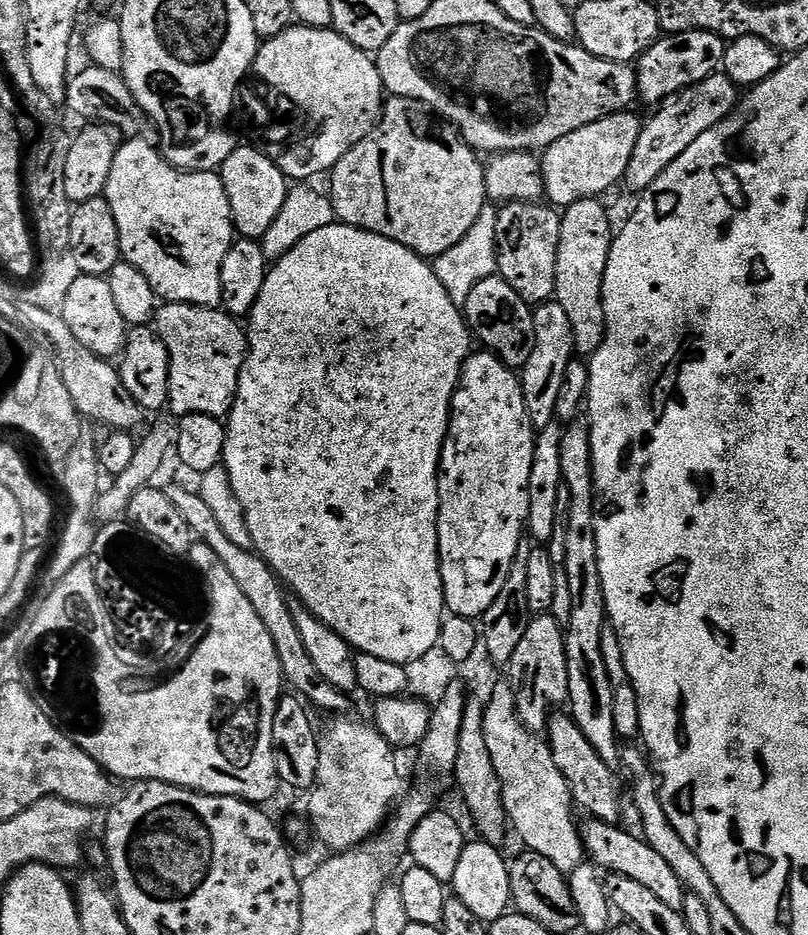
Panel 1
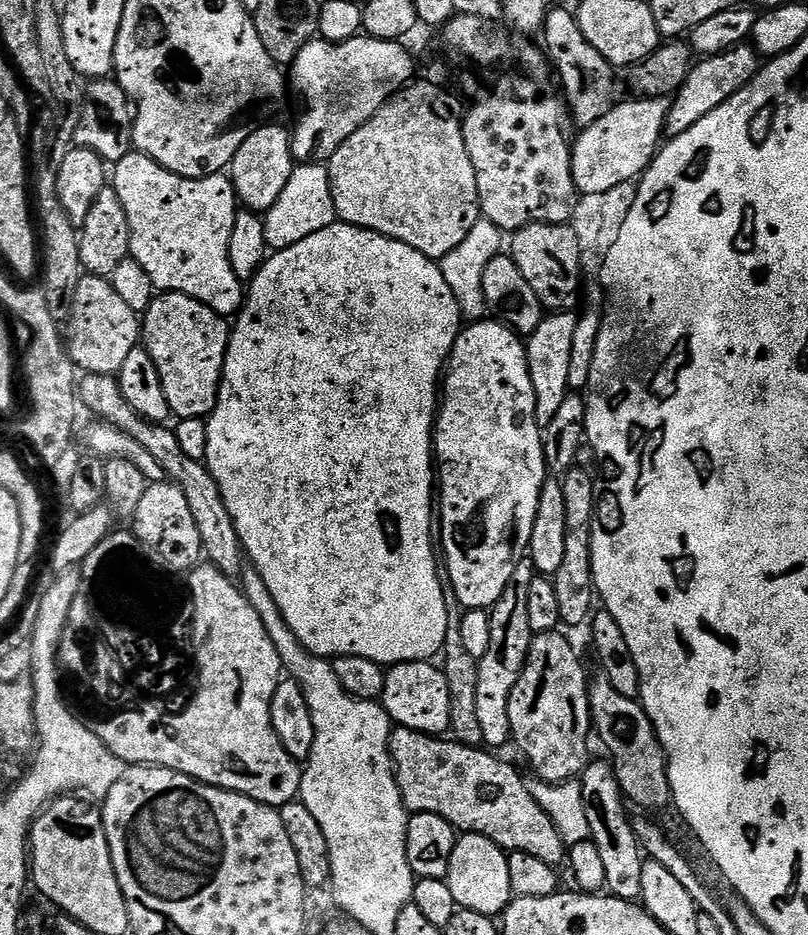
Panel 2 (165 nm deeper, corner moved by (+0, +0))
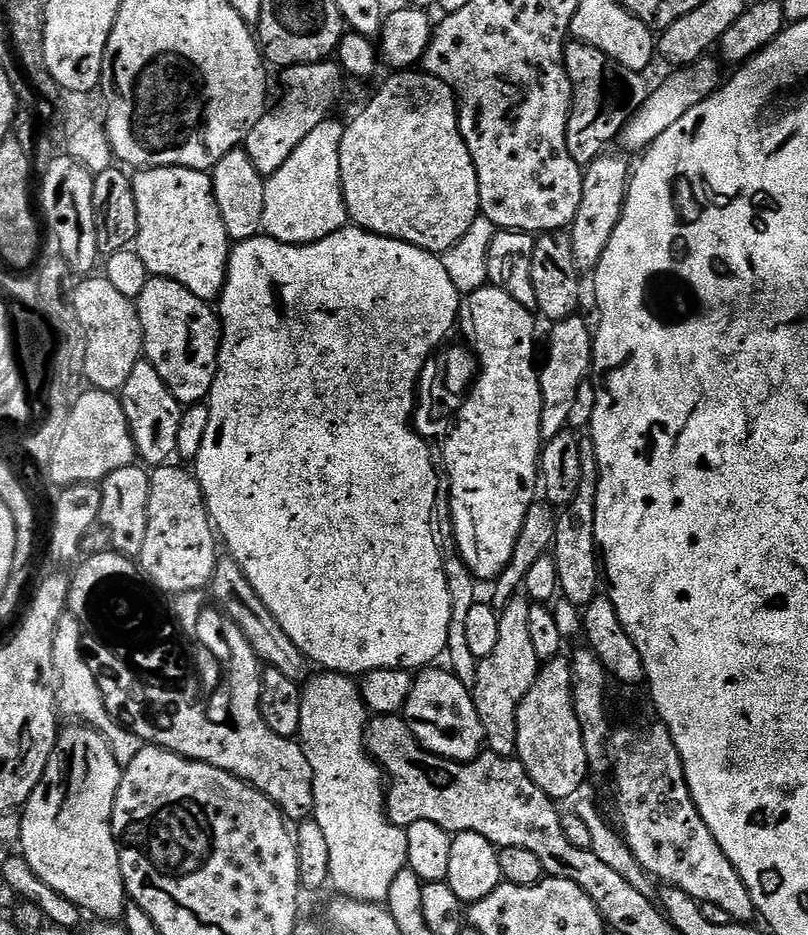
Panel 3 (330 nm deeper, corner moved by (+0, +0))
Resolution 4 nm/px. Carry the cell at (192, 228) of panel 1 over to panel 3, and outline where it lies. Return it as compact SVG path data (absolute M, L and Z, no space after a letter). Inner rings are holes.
M142 168L132 176L132 189L134 190L134 206L138 206L138 234L134 251L140 255L142 262L146 262L149 277L162 280L173 280L182 285L190 294L197 296L205 302L219 301L220 292L228 277L228 258L230 255L230 241L226 234L226 226L222 223L222 214L218 214L216 191L212 189L212 178L208 172L199 172L193 168Z

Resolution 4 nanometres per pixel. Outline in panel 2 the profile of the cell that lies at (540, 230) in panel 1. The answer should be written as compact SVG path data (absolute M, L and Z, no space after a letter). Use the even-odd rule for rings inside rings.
M531 224L511 233L510 255L512 261L522 270L522 278L530 282L530 290L538 294L538 302L552 312L571 312L581 303L580 252L577 235L567 224Z

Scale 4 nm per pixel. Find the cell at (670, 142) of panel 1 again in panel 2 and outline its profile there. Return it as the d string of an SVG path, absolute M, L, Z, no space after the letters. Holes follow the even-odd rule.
M747 43L726 50L722 54L697 59L688 71L686 82L682 82L676 95L671 97L672 105L668 115L667 135L674 137L678 134L686 134L686 130L690 130L694 122L702 122L702 118L706 118L710 110L722 106L731 96L738 94L738 90L752 83L752 79L756 77L761 67L761 57L756 49Z

